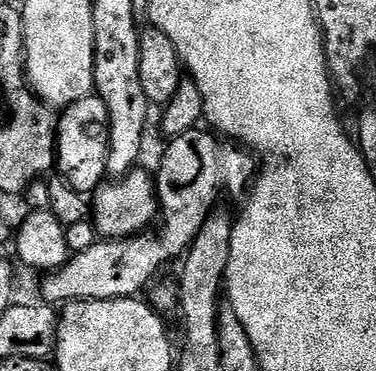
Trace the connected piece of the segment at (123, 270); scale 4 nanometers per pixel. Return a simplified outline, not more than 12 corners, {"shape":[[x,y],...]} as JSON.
{"shape":[[198,127],[155,173],[157,234],[99,239],[42,283],[54,307],[137,297],[184,258],[254,154]]}

